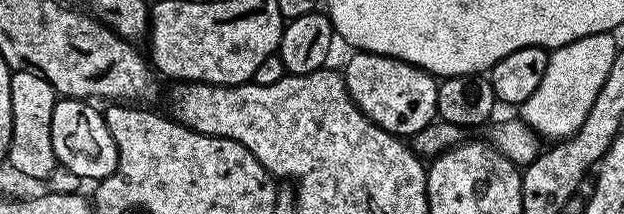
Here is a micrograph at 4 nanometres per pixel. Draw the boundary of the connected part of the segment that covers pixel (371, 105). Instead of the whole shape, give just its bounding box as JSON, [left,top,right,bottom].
[344,51,438,139]

